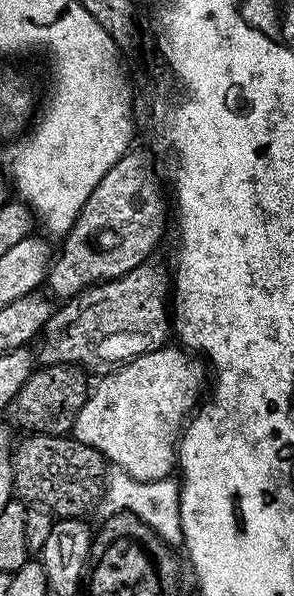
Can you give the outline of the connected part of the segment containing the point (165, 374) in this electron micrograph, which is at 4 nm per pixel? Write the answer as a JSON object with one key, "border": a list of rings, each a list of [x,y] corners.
{"border":[[[174,346],[152,350],[110,369],[106,373],[110,374],[92,387],[75,416],[73,439],[95,448],[110,463],[118,462],[137,482],[160,482],[174,473],[179,435],[202,397],[205,374],[207,382],[206,367],[201,367],[192,353]]]}

